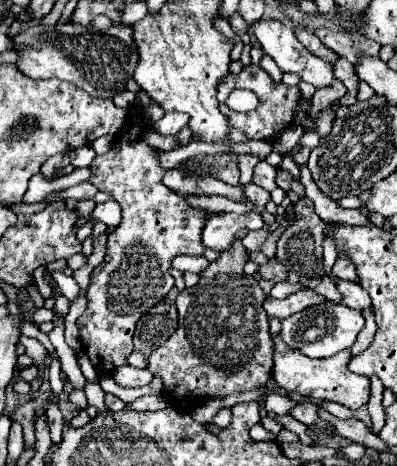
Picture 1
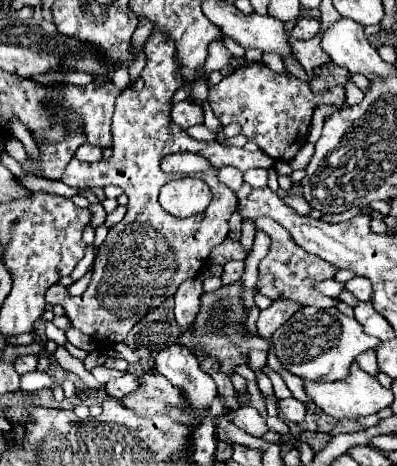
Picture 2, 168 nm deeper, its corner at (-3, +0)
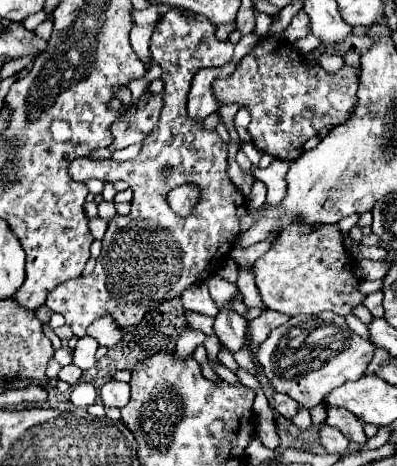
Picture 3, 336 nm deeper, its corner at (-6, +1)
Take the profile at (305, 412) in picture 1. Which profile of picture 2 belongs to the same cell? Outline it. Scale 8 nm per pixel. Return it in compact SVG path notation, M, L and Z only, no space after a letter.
M286 398L278 402L278 408L288 422L302 422L306 416L306 406L296 398Z

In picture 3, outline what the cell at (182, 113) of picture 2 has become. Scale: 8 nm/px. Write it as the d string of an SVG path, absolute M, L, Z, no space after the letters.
M233 63L219 67L219 69L201 69L193 77L191 91L189 91L189 103L187 103L187 111L191 119L205 119L219 109L219 101L213 95L211 83L219 77L225 77L231 69L233 69Z

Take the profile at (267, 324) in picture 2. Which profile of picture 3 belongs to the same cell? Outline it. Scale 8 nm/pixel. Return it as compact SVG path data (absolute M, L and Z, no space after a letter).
M265 309L265 311L263 311L257 319L253 319L253 321L249 323L249 327L247 327L247 335L249 335L251 345L253 345L253 347L261 345L261 343L269 337L269 333L271 333L273 329L277 329L279 325L287 323L287 319L289 319L289 317L283 315L283 313Z

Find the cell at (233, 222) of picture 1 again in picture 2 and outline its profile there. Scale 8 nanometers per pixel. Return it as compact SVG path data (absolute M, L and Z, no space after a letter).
M228 260L224 264L224 274L222 274L222 282L230 284L234 280L240 280L240 276L244 274L244 260Z

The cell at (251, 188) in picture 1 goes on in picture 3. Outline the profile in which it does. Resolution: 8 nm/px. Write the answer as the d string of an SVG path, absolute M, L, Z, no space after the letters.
M293 223L279 235L271 249L257 259L253 273L255 285L267 309L285 313L289 317L299 313L319 315L323 311L349 315L367 297L357 289L359 281L353 273L353 267L353 257L343 247L341 231L335 225L311 229L307 225Z

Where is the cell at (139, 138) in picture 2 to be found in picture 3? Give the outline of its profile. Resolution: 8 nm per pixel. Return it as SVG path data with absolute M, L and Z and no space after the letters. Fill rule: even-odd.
M169 9L157 21L151 37L151 55L153 55L153 61L161 65L163 69L161 79L165 83L165 91L163 91L165 105L163 105L163 115L159 117L159 125L151 135L147 135L147 139L143 141L141 153L131 161L77 159L69 167L69 175L74 181L86 182L89 179L98 179L102 182L114 183L123 180L127 181L129 187L133 189L131 211L123 217L109 219L107 223L109 227L103 237L103 251L97 257L97 265L93 273L87 277L81 275L81 277L69 279L57 285L47 295L45 305L55 313L61 313L77 337L85 337L87 327L95 319L107 313L115 317L119 327L137 325L151 307L179 297L189 285L201 281L201 273L203 273L203 281L209 275L217 273L219 267L229 257L235 237L239 235L239 215L247 209L247 201L227 175L227 145L221 143L221 137L217 131L207 131L203 127L203 121L193 121L187 115L187 95L189 95L189 85L193 75L203 67L221 67L223 63L229 63L233 59L233 43L219 41L215 31L217 27L205 15L187 17L179 9ZM179 183L197 183L199 187L199 203L187 217L173 213L171 207L167 205L167 193L175 189Z

